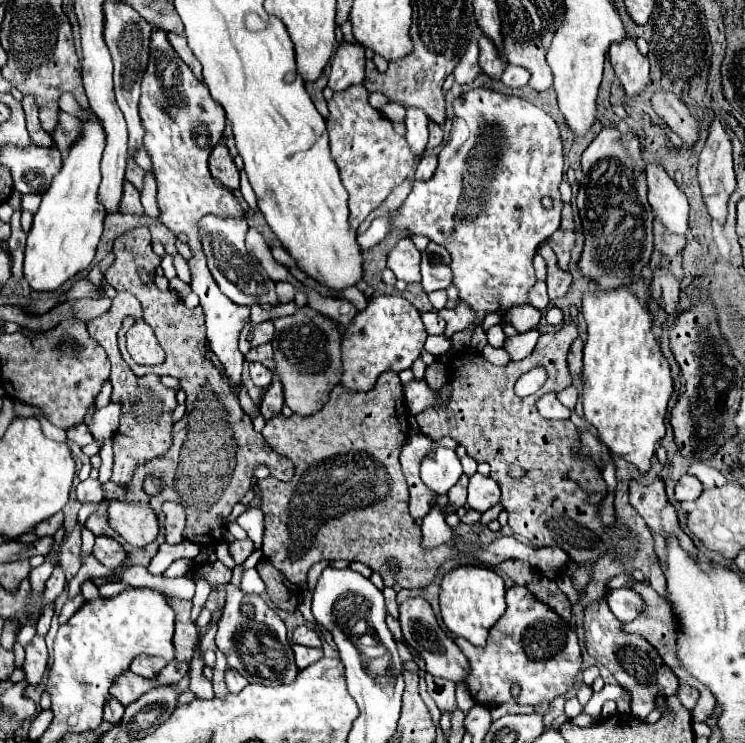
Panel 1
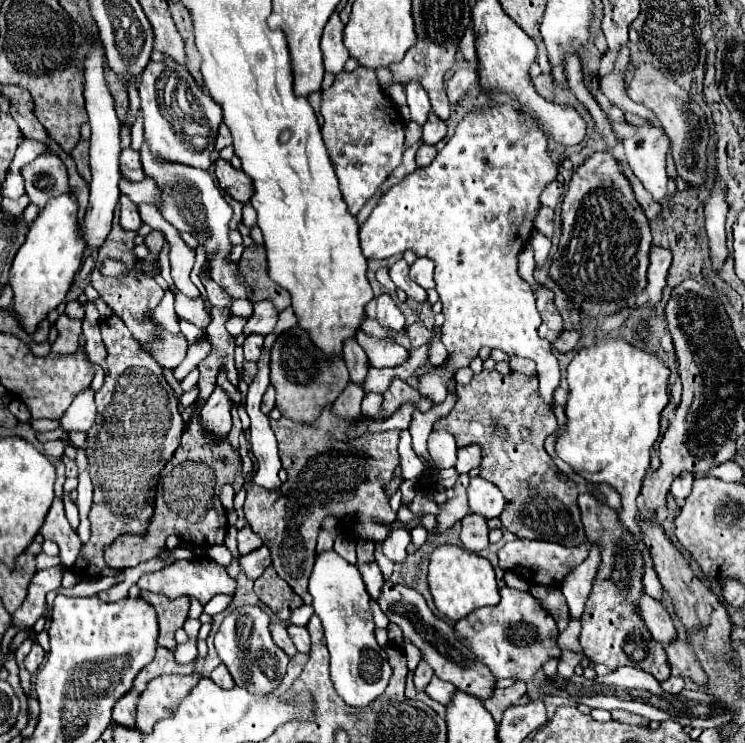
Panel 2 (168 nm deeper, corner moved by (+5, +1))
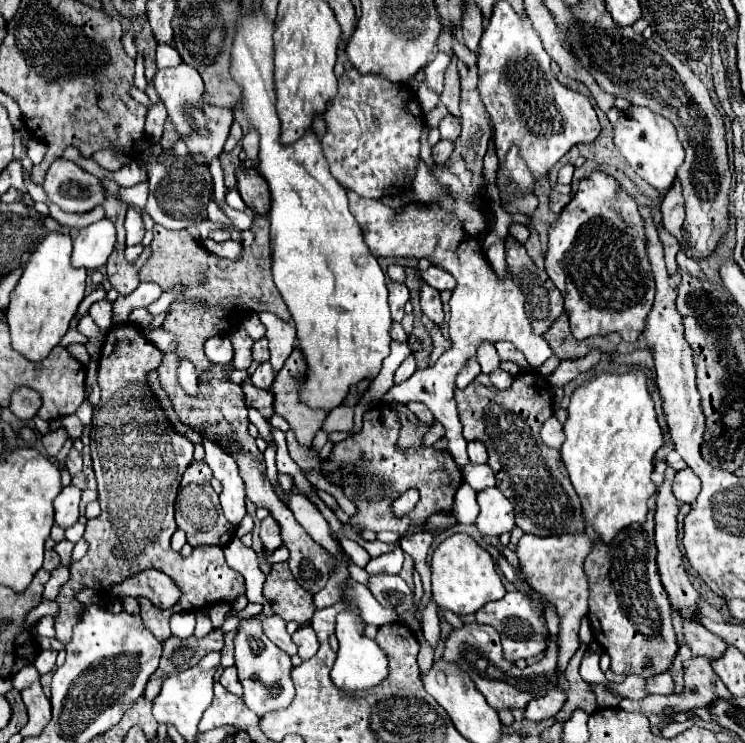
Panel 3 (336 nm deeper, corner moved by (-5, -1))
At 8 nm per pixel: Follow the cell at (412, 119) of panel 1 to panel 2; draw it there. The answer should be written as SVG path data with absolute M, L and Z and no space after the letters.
M408 83L406 99L408 99L408 107L410 107L410 119L422 127L430 113L430 101L428 101L426 91L418 83Z

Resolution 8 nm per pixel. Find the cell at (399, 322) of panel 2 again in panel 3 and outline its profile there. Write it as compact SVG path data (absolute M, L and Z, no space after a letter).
M388 281L388 293L390 293L390 311L392 311L392 319L396 323L402 321L404 317L404 305L408 301L408 287L404 283L394 283Z

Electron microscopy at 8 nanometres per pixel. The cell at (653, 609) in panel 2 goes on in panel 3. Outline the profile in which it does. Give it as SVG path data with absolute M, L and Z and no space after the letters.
M684 623L684 629L678 641L686 645L694 657L706 657L710 661L718 659L724 653L724 647L728 647L728 643L722 637L710 633L700 623Z

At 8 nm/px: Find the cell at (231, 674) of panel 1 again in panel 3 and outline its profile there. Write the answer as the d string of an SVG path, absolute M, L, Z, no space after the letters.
M226 667L222 677L220 677L220 683L234 695L242 697L242 687L240 687L240 681L238 681L238 675L236 675L236 667Z

